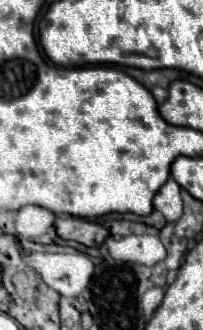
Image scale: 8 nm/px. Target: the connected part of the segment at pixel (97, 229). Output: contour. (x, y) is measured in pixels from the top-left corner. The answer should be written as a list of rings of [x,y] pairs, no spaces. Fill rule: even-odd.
[[[59,215],[55,221],[55,227],[57,227],[59,237],[73,239],[73,241],[83,243],[87,247],[103,245],[105,239],[109,237],[109,231],[103,225],[73,217],[73,215]]]

